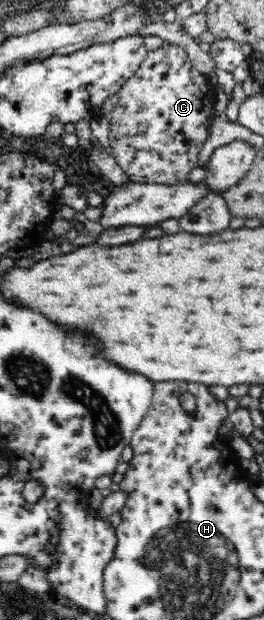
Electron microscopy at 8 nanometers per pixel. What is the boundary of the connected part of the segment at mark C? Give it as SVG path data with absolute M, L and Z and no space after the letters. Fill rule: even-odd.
M163 40L161 47L148 51L139 69L116 93L116 103L107 116L109 149L106 152L131 182L175 185L189 181L187 173L198 165L199 153L210 134L210 125L217 117L214 111L216 96L216 85L207 75L193 68L185 50Z

